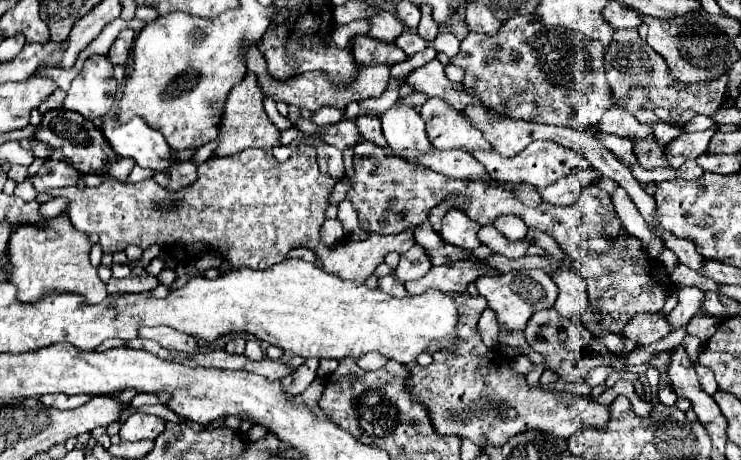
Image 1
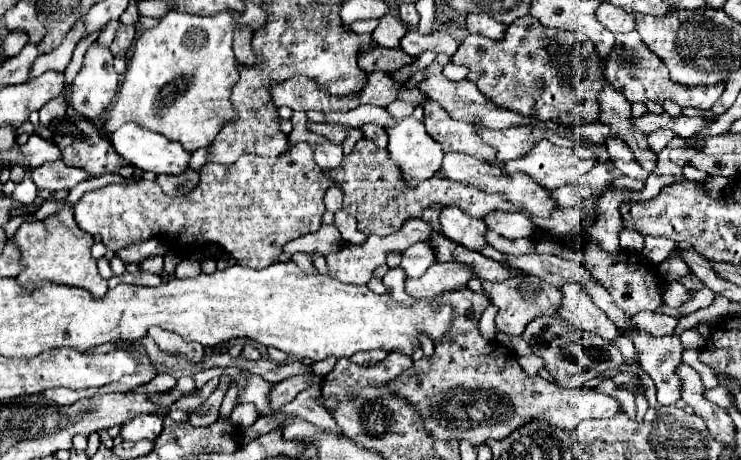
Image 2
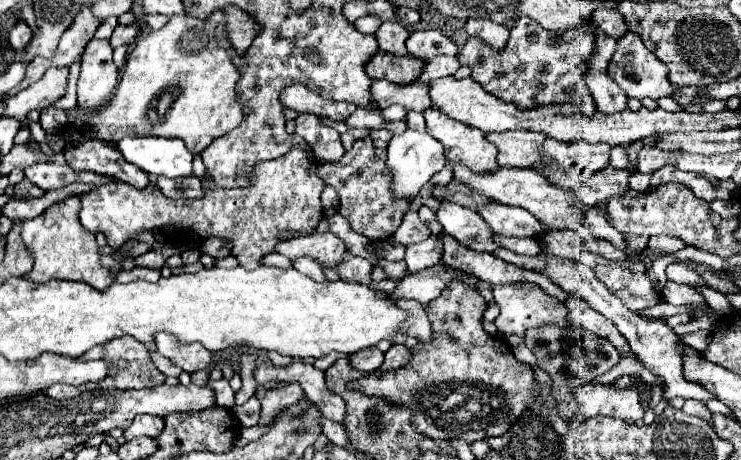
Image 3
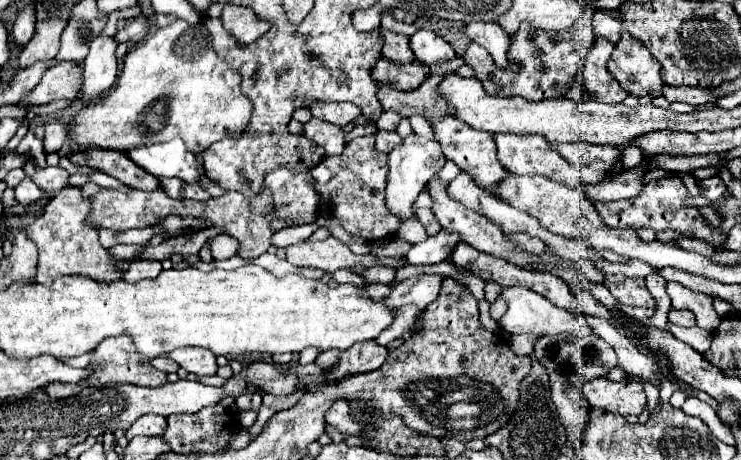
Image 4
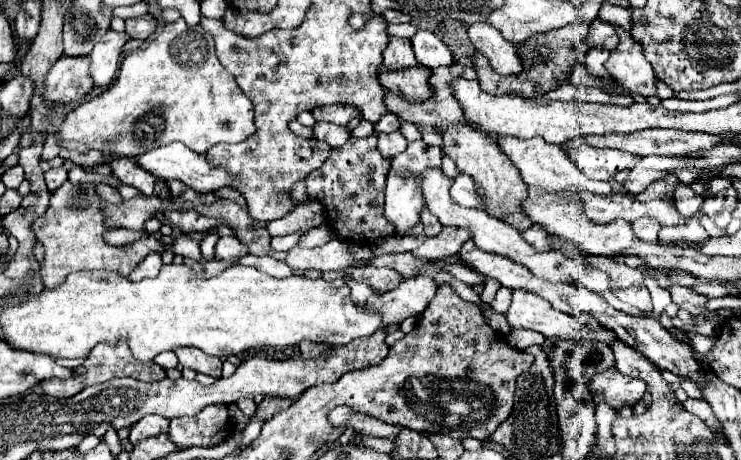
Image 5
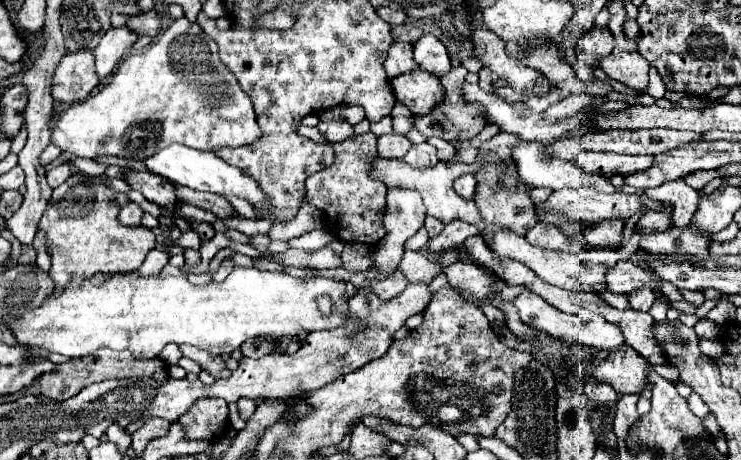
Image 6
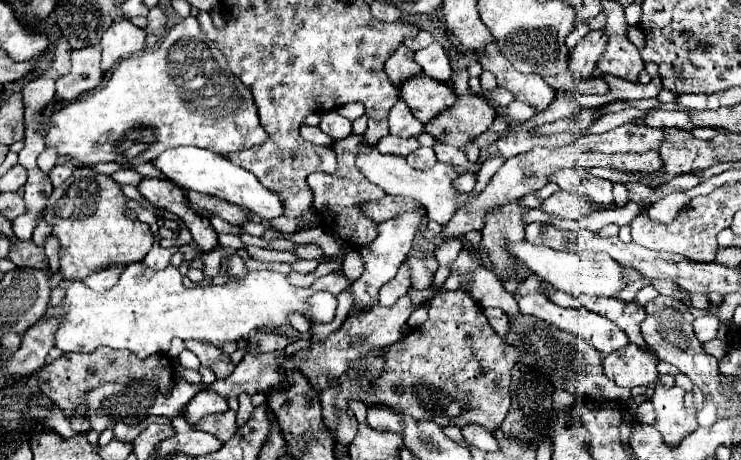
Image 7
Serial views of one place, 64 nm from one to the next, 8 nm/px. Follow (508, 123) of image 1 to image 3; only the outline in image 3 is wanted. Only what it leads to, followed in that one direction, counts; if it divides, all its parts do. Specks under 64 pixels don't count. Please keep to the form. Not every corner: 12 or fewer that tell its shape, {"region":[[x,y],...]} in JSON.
{"region":[[532,130],[486,134],[500,166],[528,168],[546,136]]}

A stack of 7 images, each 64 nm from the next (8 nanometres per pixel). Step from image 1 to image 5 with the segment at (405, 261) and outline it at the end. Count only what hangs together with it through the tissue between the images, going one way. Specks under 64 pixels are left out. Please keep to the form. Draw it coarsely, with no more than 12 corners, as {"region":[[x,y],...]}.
{"region":[[442,228],[420,248],[420,260],[444,260],[468,240],[464,228]]}

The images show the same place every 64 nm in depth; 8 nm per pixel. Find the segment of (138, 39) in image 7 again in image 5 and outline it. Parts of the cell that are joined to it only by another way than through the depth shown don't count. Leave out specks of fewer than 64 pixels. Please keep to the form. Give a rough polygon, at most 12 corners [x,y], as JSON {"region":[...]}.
{"region":[[108,30],[90,52],[94,90],[112,84],[128,36]]}

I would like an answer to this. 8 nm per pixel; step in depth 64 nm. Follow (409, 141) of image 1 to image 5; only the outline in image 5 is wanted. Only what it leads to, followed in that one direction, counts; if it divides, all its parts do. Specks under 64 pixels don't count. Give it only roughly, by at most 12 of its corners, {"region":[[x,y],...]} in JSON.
{"region":[[424,140],[392,158],[388,220],[396,236],[420,222],[424,170],[440,168],[442,148]]}

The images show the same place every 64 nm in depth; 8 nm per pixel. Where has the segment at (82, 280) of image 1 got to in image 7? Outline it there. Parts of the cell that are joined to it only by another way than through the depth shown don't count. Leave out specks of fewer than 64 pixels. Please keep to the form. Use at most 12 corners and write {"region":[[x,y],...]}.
{"region":[[74,174],[48,198],[64,280],[142,262],[148,224],[128,220],[106,174]]}

